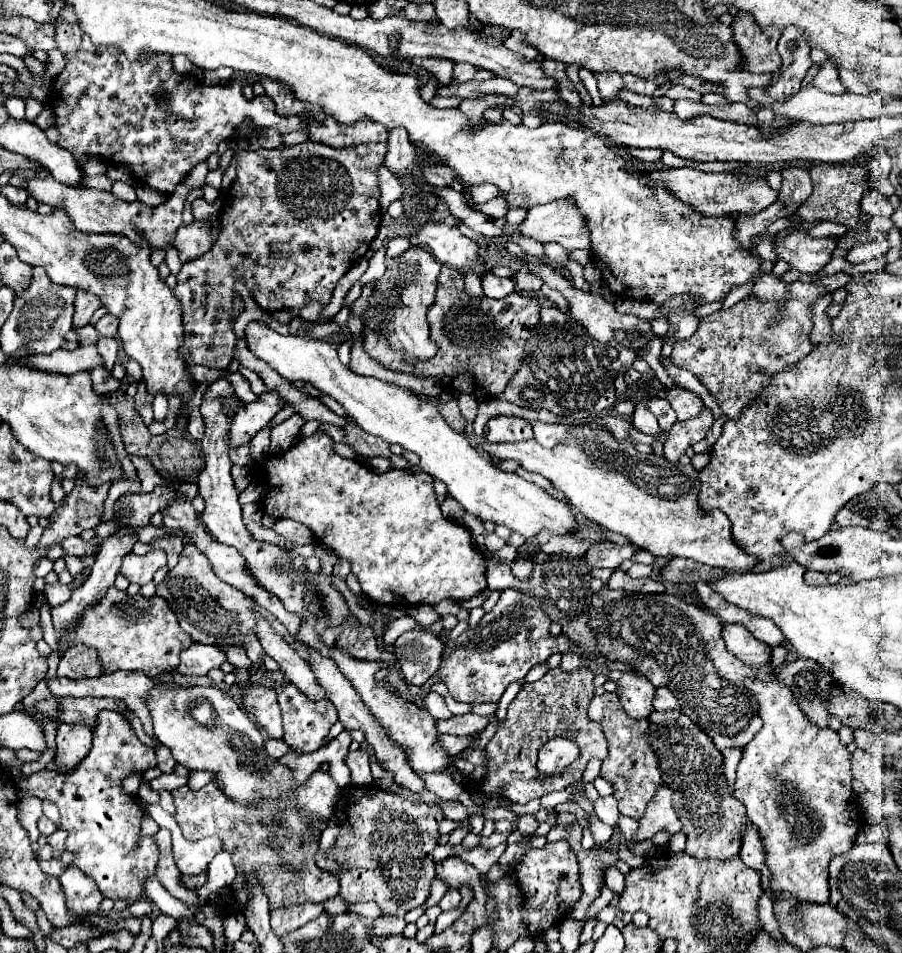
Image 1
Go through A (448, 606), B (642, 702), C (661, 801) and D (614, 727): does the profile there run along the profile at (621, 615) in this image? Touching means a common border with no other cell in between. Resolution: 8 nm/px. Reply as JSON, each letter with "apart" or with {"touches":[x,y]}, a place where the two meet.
{"A":"apart","B":{"touches":[647,678]},"C":"apart","D":"apart"}

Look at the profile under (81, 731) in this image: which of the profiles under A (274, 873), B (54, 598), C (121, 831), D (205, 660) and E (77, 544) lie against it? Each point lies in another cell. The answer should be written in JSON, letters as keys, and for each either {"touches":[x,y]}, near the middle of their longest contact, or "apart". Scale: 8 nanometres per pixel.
{"A":"apart","B":"apart","C":{"touches":[84,755]},"D":"apart","E":"apart"}

